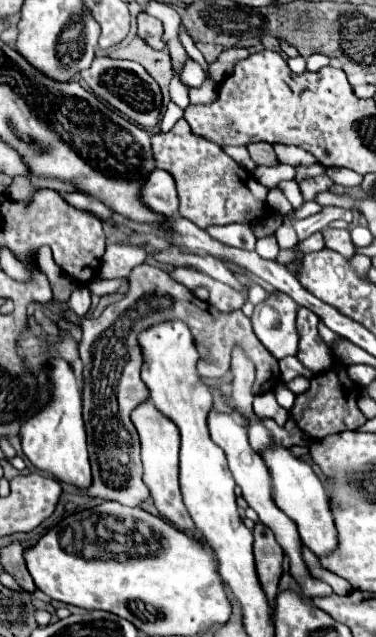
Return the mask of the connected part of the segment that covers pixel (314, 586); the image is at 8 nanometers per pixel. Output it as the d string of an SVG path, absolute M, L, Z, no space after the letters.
M210 411L208 413L208 431L210 431L210 437L212 441L226 453L226 459L228 459L228 465L230 465L230 471L236 479L236 485L240 485L242 489L242 495L248 503L248 507L252 507L260 521L274 533L276 541L280 543L280 547L286 551L288 559L290 559L290 573L292 577L300 583L302 587L302 593L306 597L316 597L316 595L330 595L332 593L332 587L328 583L324 583L322 579L314 579L312 575L308 575L308 567L306 563L302 561L302 555L300 555L300 535L298 535L298 529L296 525L282 513L278 511L272 495L270 495L270 473L266 471L266 465L264 461L260 459L260 455L254 455L254 451L250 449L248 445L248 435L246 435L246 429L244 425L234 417L234 415L228 415L228 413L218 413L218 411Z

